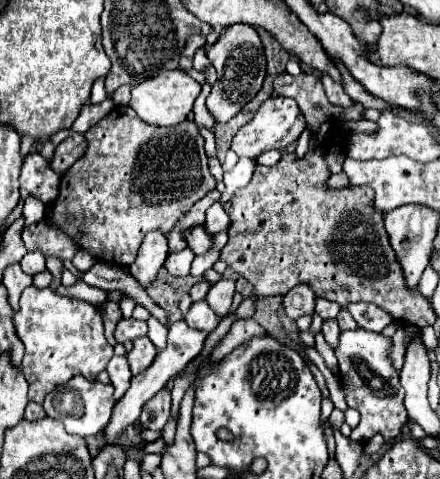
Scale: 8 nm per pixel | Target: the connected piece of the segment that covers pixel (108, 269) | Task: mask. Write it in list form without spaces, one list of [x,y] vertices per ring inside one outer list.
[[[95,263],[89,271],[81,273],[81,279],[104,291],[121,291],[121,293],[131,295],[131,299],[135,299],[139,305],[145,305],[145,309],[153,317],[157,317],[163,325],[167,323],[167,313],[163,309],[159,309],[157,303],[153,303],[149,297],[145,297],[145,289],[139,285],[139,281],[135,281],[135,277],[123,273],[121,267],[107,265],[107,263]]]

